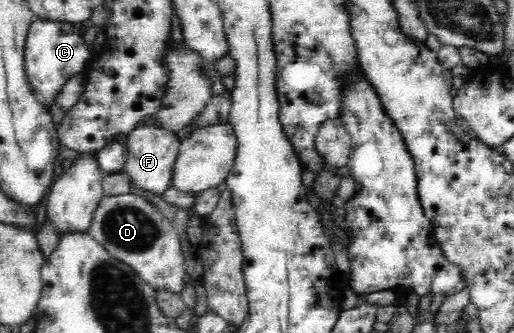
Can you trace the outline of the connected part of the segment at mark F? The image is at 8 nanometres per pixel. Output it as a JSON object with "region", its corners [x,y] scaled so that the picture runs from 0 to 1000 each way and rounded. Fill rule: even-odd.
{"region":[[[292,354],[270,369],[259,396],[247,402],[243,441],[249,471],[235,517],[247,526],[253,550],[263,550],[278,574],[317,586],[335,559],[337,495],[348,462],[350,426],[344,420],[342,396],[309,387]]]}

